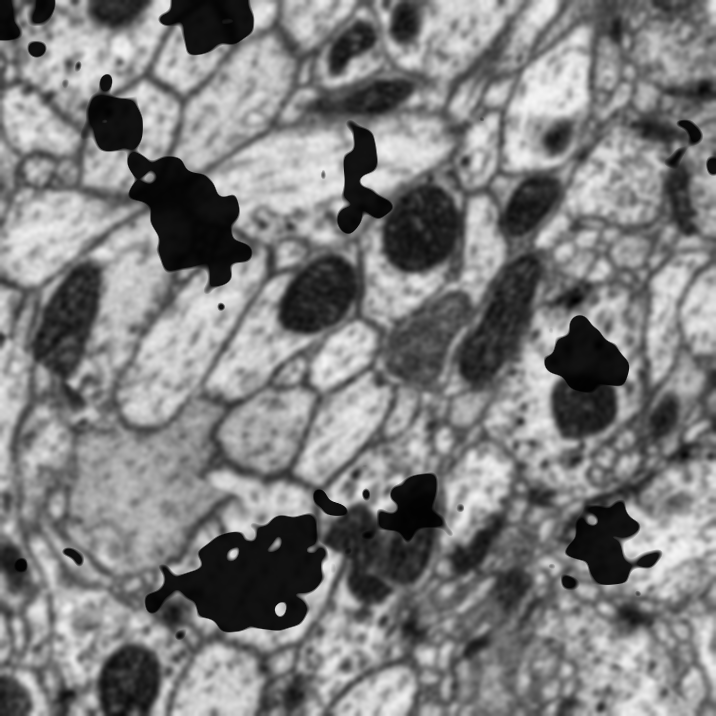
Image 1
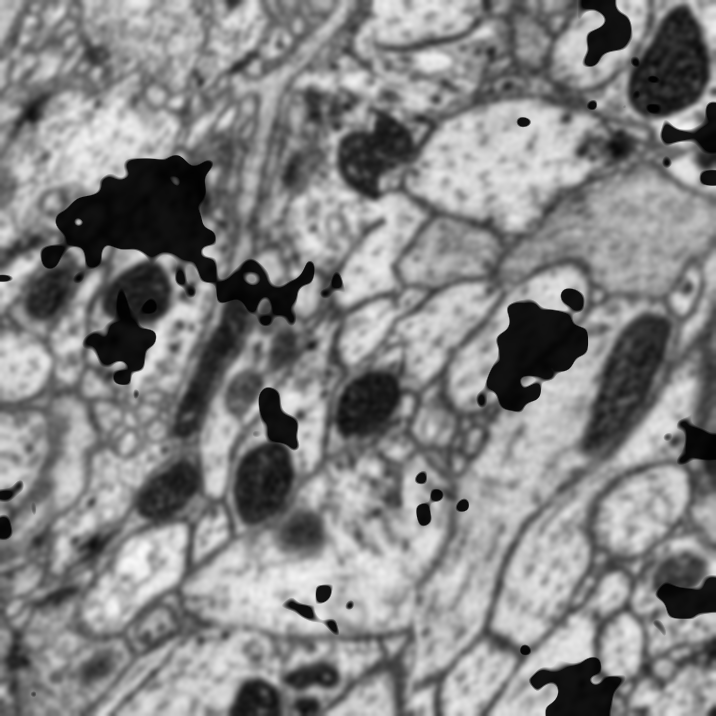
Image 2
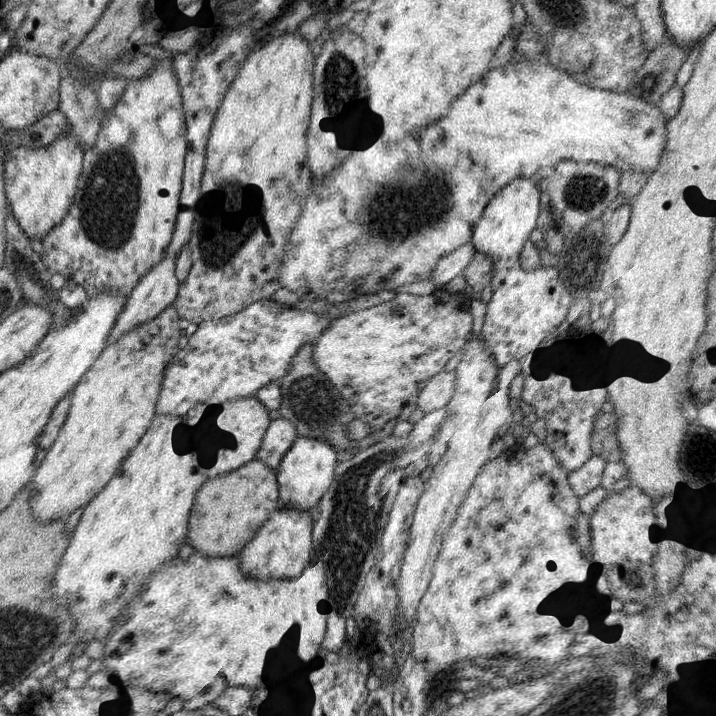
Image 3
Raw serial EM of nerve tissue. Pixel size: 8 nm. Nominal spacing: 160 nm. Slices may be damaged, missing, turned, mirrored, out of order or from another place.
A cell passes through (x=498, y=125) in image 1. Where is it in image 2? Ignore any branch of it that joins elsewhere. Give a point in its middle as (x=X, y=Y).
(x=214, y=528)

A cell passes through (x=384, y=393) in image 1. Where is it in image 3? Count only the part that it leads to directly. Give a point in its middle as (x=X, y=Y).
(x=285, y=548)

